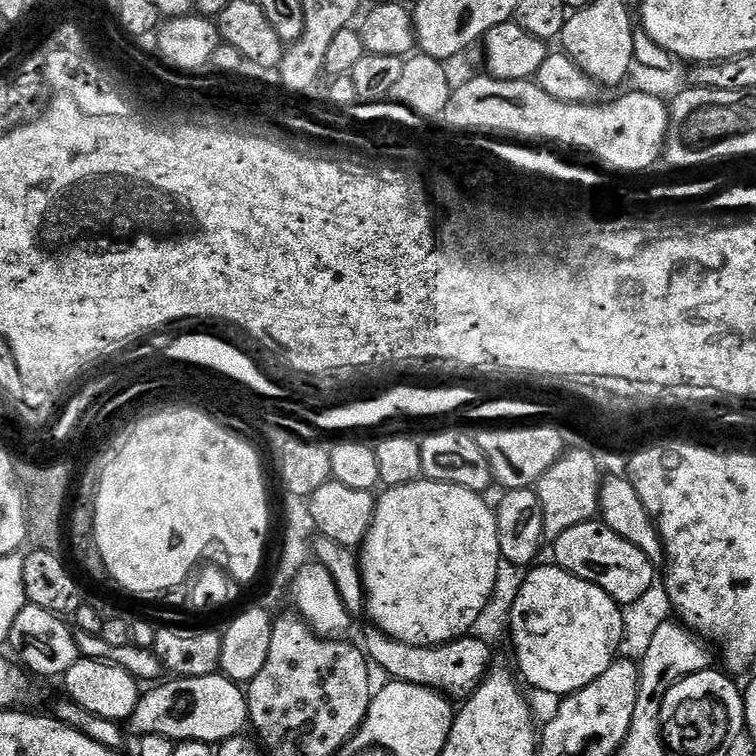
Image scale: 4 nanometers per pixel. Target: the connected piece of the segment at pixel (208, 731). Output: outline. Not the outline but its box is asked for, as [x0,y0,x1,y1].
[130,674,249,746]

